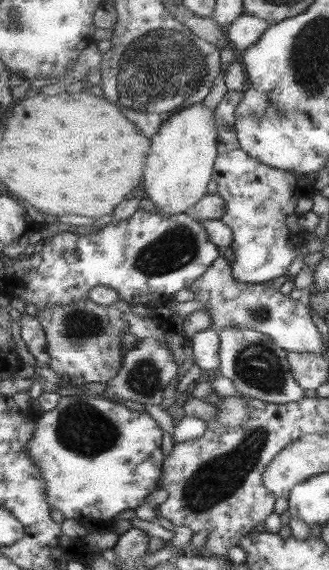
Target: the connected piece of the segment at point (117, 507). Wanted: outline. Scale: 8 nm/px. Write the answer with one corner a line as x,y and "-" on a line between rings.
63,396
59,405
47,413
42,413
38,421
38,429
35,430
34,438
28,443
28,452
30,456
38,463
42,469
42,478
46,479
48,485
48,502
52,509
58,509
69,519
77,519
79,522
89,523
107,523
112,517
117,517
122,511
135,509
145,503
147,495
151,495
155,489
158,489
159,481
162,479
162,467
166,455
163,455
163,429
157,425
157,421
149,415
148,412
128,409
121,403
115,403
109,398
98,396

